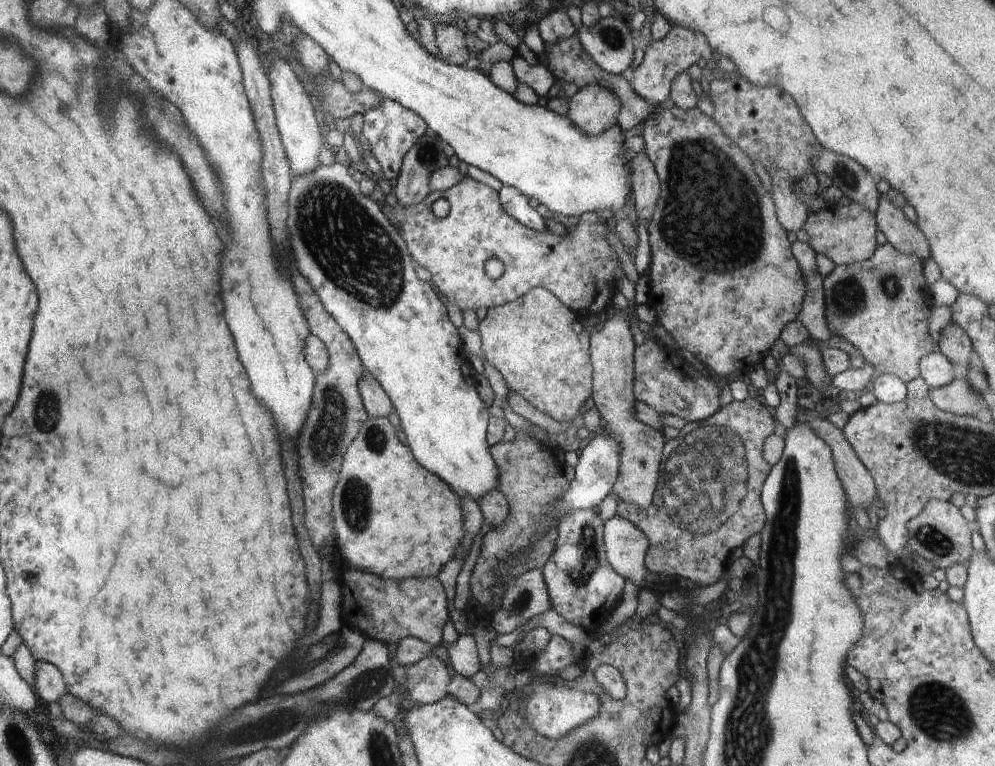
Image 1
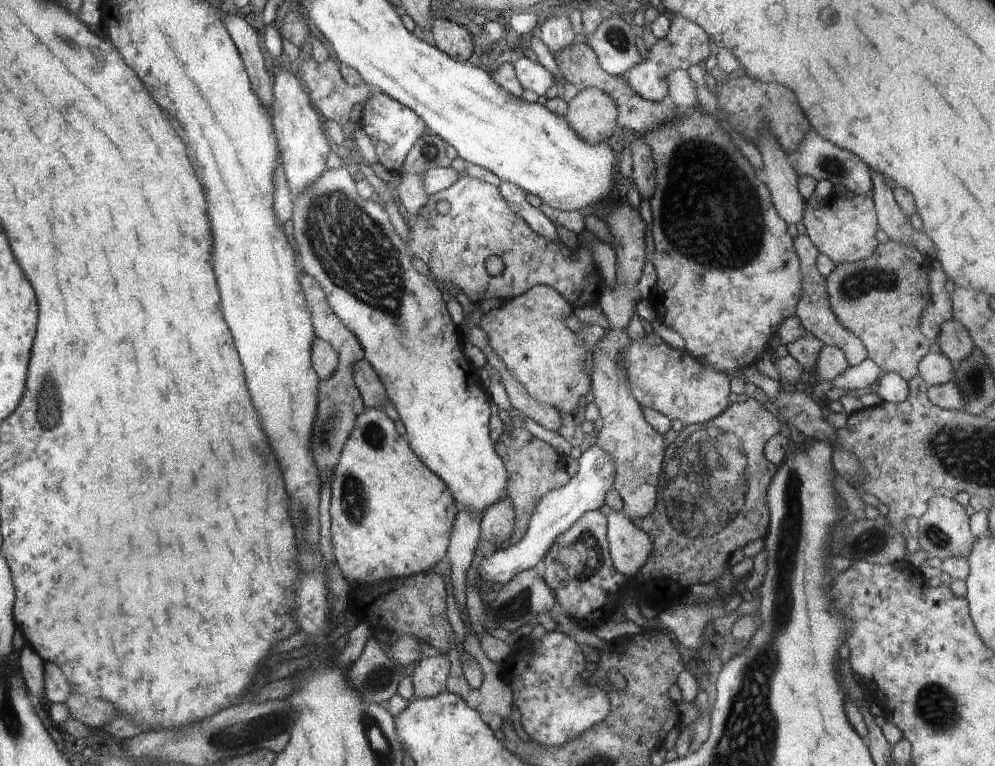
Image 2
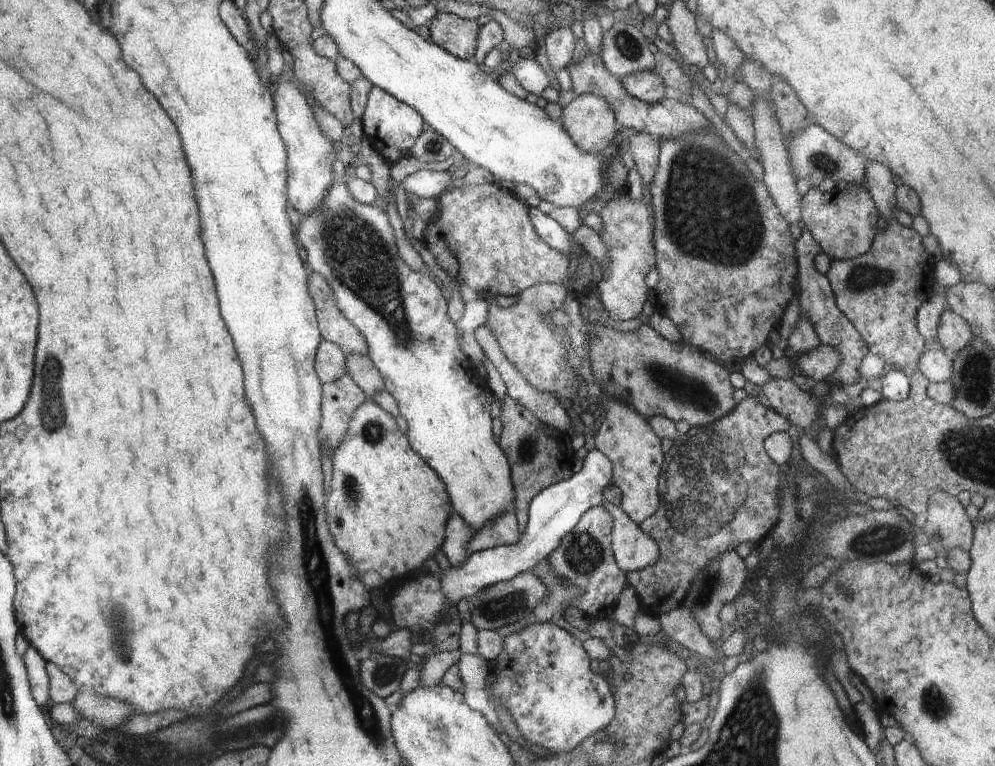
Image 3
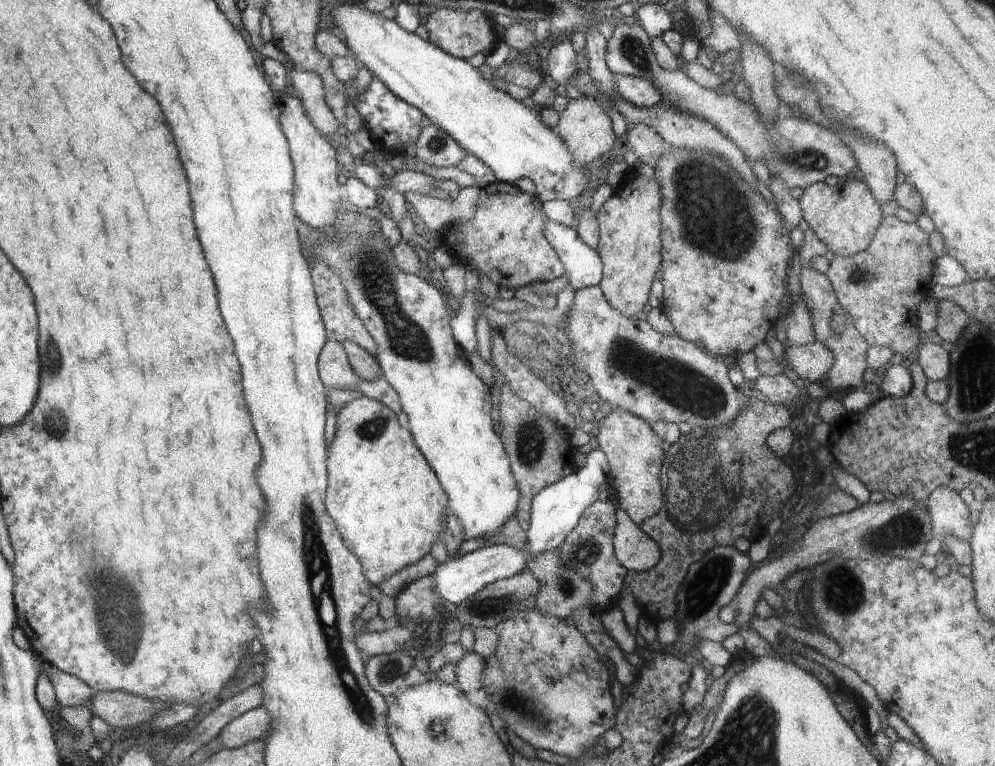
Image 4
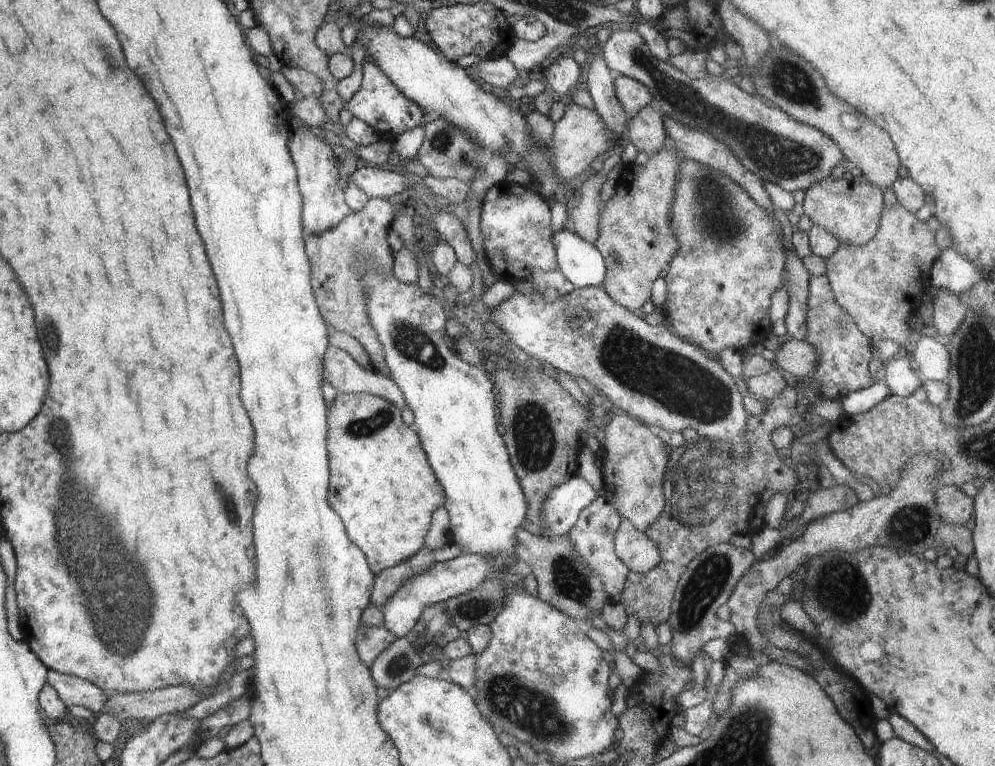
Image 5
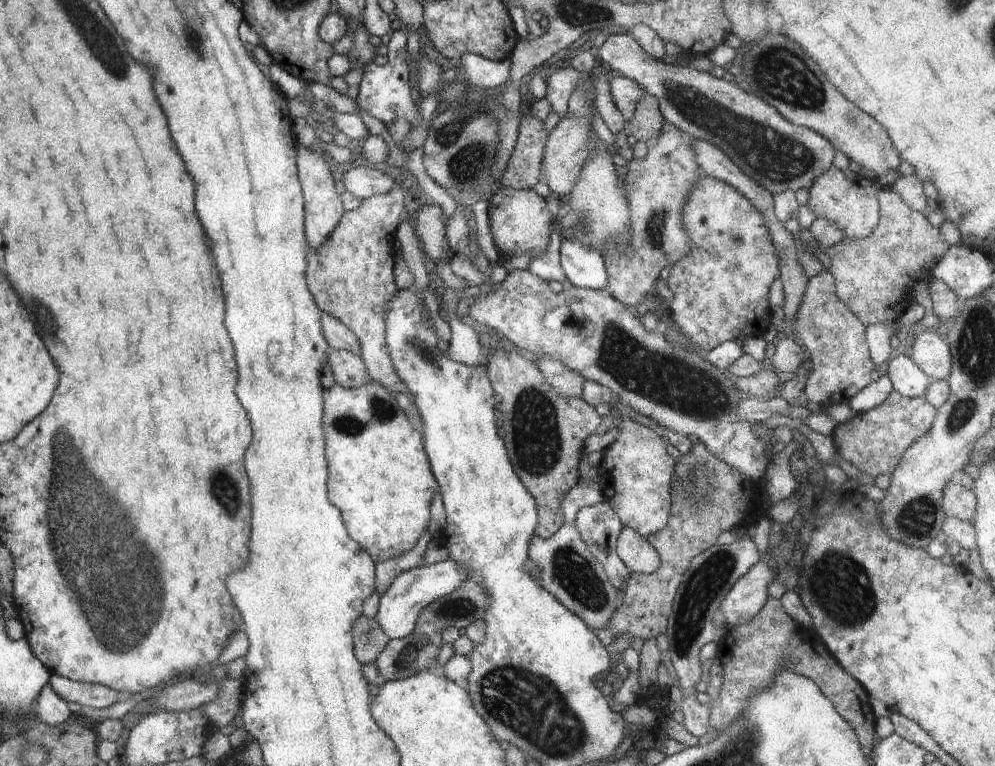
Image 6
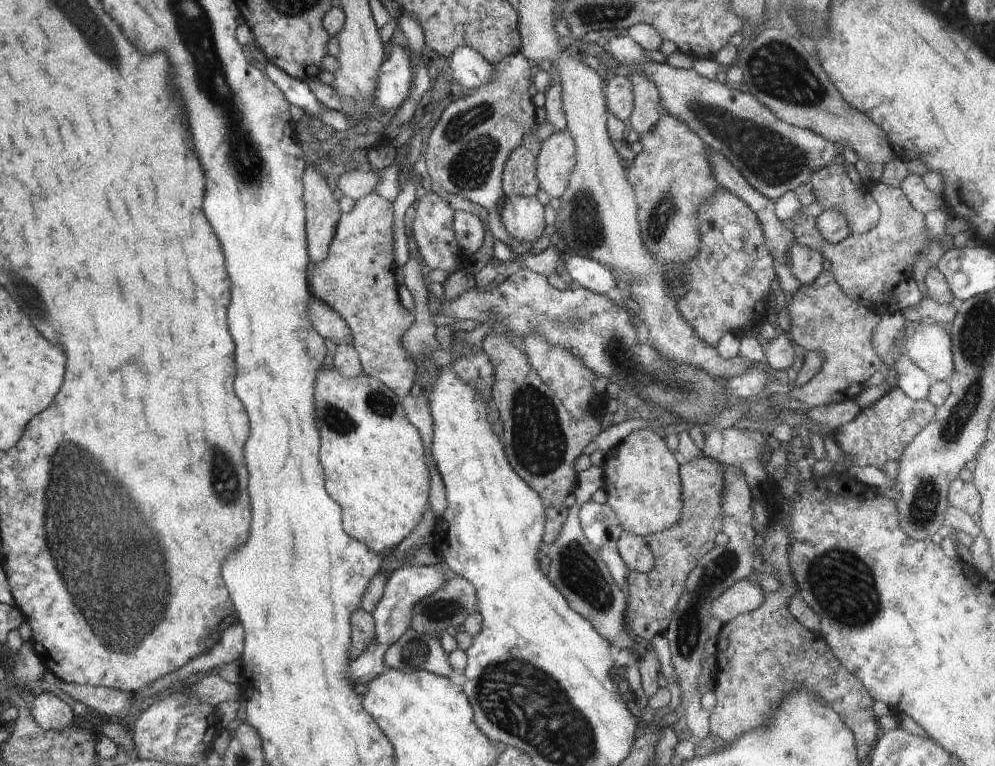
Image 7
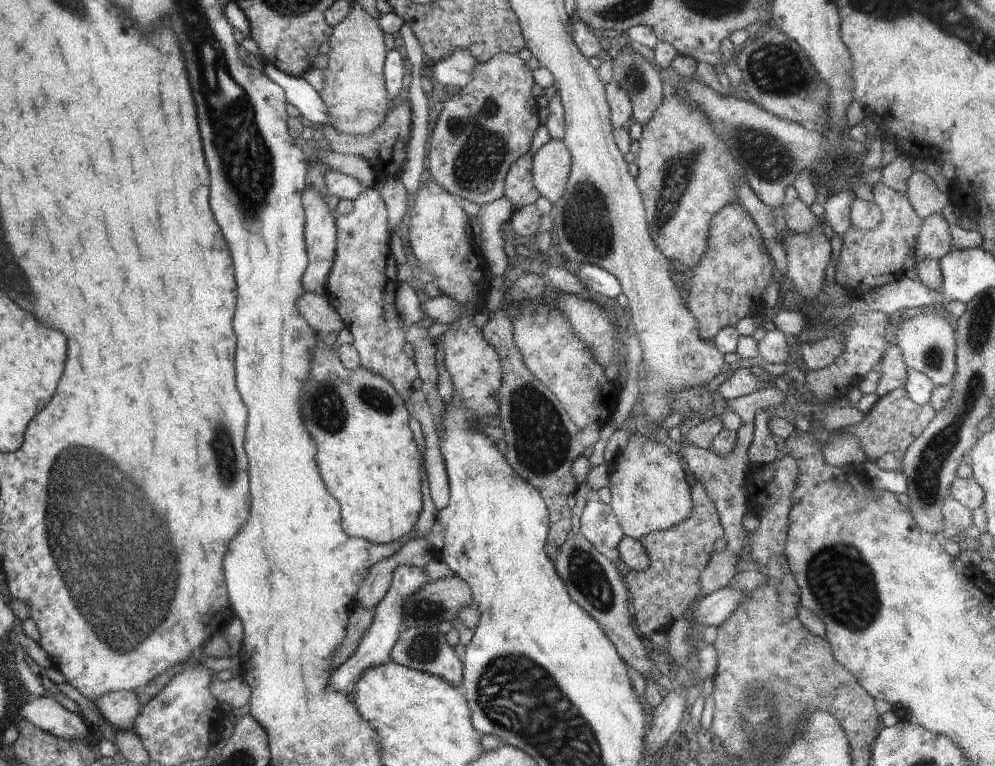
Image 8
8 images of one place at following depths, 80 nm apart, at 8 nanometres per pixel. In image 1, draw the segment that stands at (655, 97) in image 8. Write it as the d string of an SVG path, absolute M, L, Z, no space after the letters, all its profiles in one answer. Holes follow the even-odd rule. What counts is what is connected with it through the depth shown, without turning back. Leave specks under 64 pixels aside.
M643 148L633 152L631 166L631 191L634 194L634 210L636 216L642 222L647 222L653 217L653 212L660 194L659 178L655 171L655 166L652 161L647 157Z

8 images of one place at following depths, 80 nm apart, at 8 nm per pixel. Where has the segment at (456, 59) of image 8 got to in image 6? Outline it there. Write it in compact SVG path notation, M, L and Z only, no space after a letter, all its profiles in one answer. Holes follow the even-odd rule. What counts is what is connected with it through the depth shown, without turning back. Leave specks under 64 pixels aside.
M468 52L459 59L458 71L459 78L466 84L483 89L498 88L510 79L511 60L490 61ZM460 72L464 74L461 76Z

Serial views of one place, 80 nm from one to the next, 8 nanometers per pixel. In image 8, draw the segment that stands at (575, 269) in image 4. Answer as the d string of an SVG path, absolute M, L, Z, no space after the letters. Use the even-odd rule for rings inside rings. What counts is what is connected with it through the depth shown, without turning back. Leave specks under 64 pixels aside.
M580 263L575 270L575 276L592 294L604 294L608 298L617 298L621 292L620 281L607 270L599 266Z

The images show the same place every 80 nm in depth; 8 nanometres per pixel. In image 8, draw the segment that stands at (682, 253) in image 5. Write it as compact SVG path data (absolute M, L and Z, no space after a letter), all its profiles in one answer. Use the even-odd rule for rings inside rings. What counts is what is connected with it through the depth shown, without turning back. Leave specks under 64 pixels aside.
M728 204L718 214L712 216L708 230L708 250L700 258L698 266L689 270L690 280L685 287L688 299L685 300L686 308L700 324L700 338L714 341L714 336L725 327L735 327L738 320L744 317L752 317L761 312L763 300L762 290L773 280L773 261L764 245L761 233L753 222L750 214L740 204ZM731 232L737 232L741 241L732 241Z

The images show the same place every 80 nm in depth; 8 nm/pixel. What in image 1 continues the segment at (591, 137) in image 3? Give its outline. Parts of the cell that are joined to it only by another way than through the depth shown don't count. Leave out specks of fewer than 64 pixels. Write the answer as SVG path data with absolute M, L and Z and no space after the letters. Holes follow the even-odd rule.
M602 85L578 89L569 99L568 118L588 136L596 136L617 124L619 98Z

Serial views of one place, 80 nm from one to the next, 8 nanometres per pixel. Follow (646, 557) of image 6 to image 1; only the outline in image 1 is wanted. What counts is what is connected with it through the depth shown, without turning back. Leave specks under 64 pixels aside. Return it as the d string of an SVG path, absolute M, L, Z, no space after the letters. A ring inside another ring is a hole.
M615 515L603 522L603 541L608 564L622 578L632 581L639 589L649 589L649 586L658 581L658 576L652 574L645 565L646 551L649 547L648 539L635 524Z

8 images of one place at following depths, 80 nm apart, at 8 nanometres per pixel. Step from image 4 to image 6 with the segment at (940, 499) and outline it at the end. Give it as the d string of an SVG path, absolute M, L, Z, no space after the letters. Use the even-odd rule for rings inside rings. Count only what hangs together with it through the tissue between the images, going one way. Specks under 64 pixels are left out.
M955 480L946 484L944 488L944 498L942 498L942 508L947 518L960 518L960 520L970 520L975 518L977 497L970 489L964 488L962 484Z

